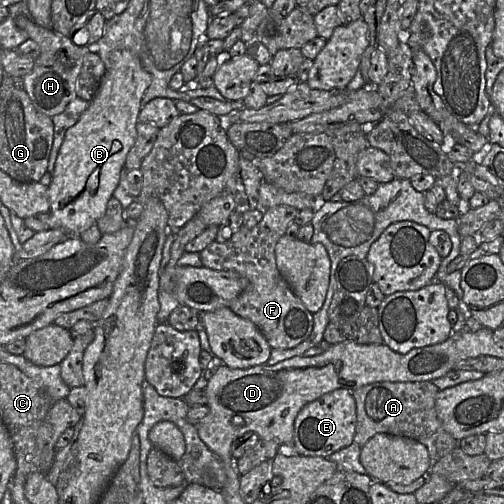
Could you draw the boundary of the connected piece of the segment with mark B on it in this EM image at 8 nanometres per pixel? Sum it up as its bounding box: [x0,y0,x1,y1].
[48,50,151,237]

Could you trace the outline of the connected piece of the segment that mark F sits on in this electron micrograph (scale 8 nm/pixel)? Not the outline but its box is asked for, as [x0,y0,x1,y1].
[201,225,313,349]

